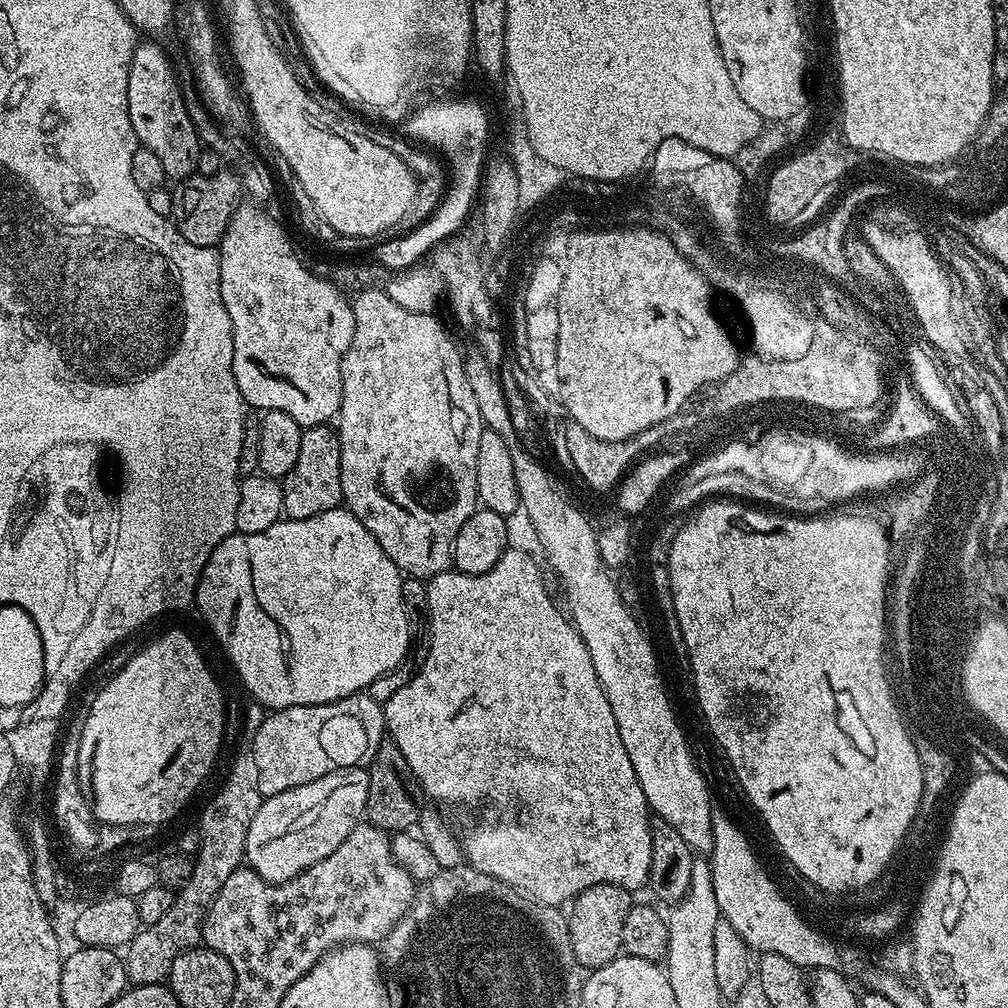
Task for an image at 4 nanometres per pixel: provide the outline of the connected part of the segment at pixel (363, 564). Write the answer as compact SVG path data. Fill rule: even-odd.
M347 507L331 508L314 518L305 520L290 520L282 518L274 526L262 530L258 534L246 534L235 531L222 541L210 554L210 558L204 567L204 573L200 575L200 581L196 587L195 607L200 607L204 620L208 623L210 631L216 635L222 651L228 655L230 663L236 667L244 688L260 704L265 704L265 709L289 708L290 706L302 706L303 704L329 704L335 700L341 700L347 696L355 696L363 693L374 682L374 678L395 673L396 668L404 660L408 652L408 608L404 595L405 577L398 565L378 546L374 534L358 522L353 512Z

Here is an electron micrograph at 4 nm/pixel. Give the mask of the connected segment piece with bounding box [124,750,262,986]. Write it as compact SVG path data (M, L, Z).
M244 750L233 762L224 785L217 790L216 797L205 806L200 816L200 846L194 856L190 878L175 893L170 910L166 910L158 922L141 927L126 946L128 956L124 960L124 968L133 985L164 984L170 974L170 966L174 966L174 958L201 943L204 919L218 890L222 890L222 882L226 882L226 878L230 878L230 874L245 863L246 834L250 830L250 822L254 822L254 814L258 814L261 799L258 766L254 766L251 751Z

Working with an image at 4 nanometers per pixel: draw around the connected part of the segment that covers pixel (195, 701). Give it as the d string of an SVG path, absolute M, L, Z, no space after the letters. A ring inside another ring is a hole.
M168 632L148 644L92 700L92 709L83 717L84 737L80 739L77 765L92 767L90 803L100 824L151 824L172 820L180 807L196 792L212 768L220 743L226 740L226 696L220 693L208 664L196 644L184 632Z

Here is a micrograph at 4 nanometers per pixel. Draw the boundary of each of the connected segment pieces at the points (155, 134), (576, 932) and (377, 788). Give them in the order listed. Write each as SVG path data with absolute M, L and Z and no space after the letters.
M144 42L137 43L134 54L132 55L132 65L130 66L130 78L128 79L128 113L130 114L130 126L134 130L137 141L143 147L154 150L154 154L158 154L158 159L162 162L162 170L164 171L165 177L169 181L179 182L181 180L187 180L197 171L196 159L199 157L199 152L201 150L199 146L198 134L195 132L194 123L190 120L190 115L188 115L186 106L183 104L183 96L180 93L180 82L178 79L178 72L175 68L172 69L172 64L168 61L168 56L159 48L159 43L148 42L152 44L144 44Z
M599 884L582 890L572 899L566 913L570 943L579 967L589 970L601 968L621 955L624 946L622 926L626 926L626 914L630 914L632 909L634 903L632 896L633 893L622 886Z
M384 738L377 743L376 752L370 757L366 771L370 782L366 798L367 823L376 824L383 832L389 834L415 829L415 824L417 827L422 820L422 789L413 776L406 758L402 758L402 750L398 750L395 740Z

